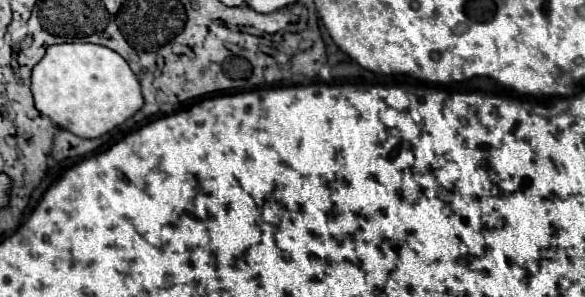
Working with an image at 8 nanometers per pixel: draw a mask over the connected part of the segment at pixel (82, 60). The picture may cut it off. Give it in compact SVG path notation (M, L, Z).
M88 42L48 46L44 58L32 70L32 94L42 114L80 138L98 138L110 132L144 104L140 82L128 62L118 52Z

